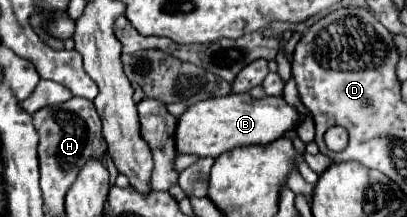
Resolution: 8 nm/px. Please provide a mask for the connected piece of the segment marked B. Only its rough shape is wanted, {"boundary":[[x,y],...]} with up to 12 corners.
{"boundary":[[283,97],[203,99],[177,119],[181,155],[273,143],[301,115]]}

